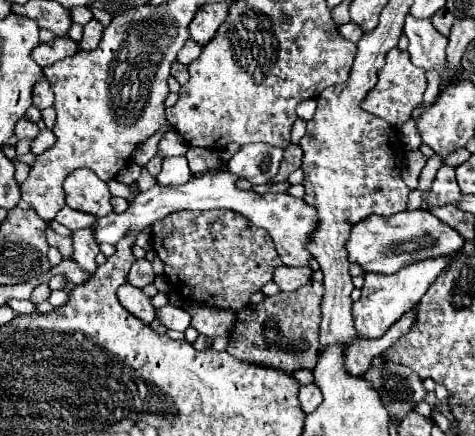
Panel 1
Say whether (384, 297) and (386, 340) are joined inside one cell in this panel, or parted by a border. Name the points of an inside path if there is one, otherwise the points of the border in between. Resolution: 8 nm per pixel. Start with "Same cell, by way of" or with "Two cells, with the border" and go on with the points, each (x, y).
Two cells, with the border (358, 337), (375, 339), (383, 336), (409, 310), (418, 307)

